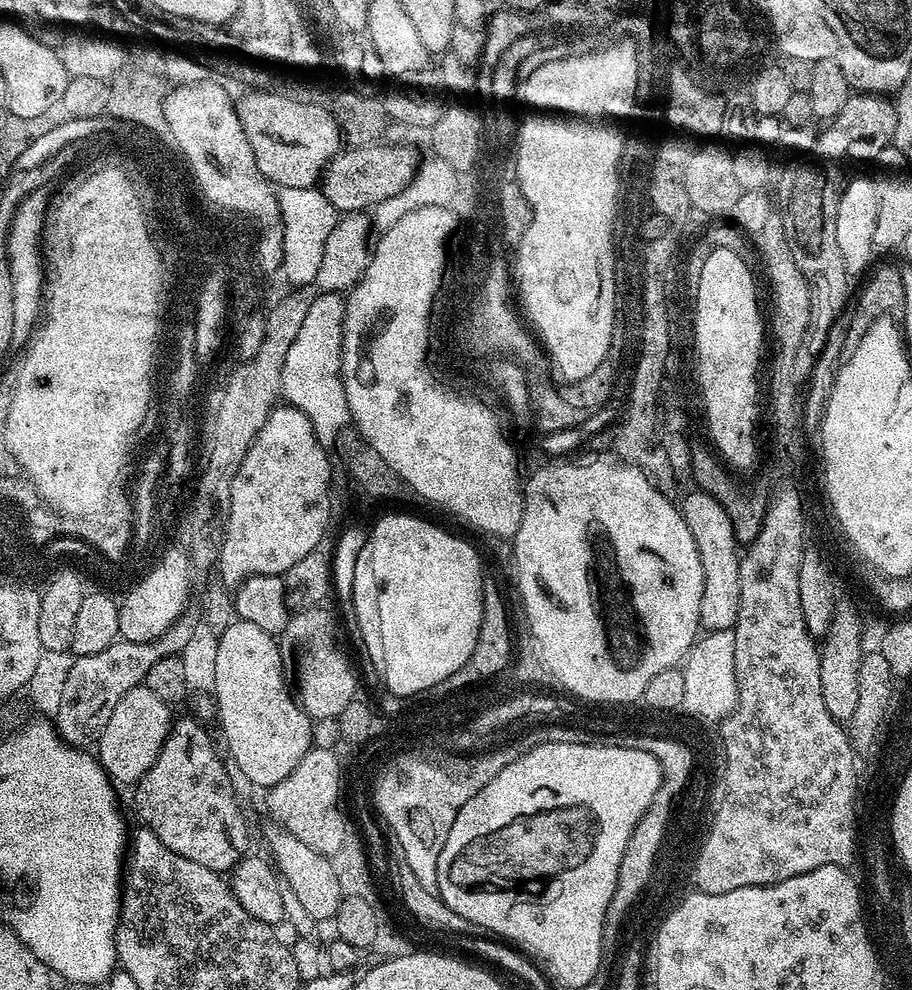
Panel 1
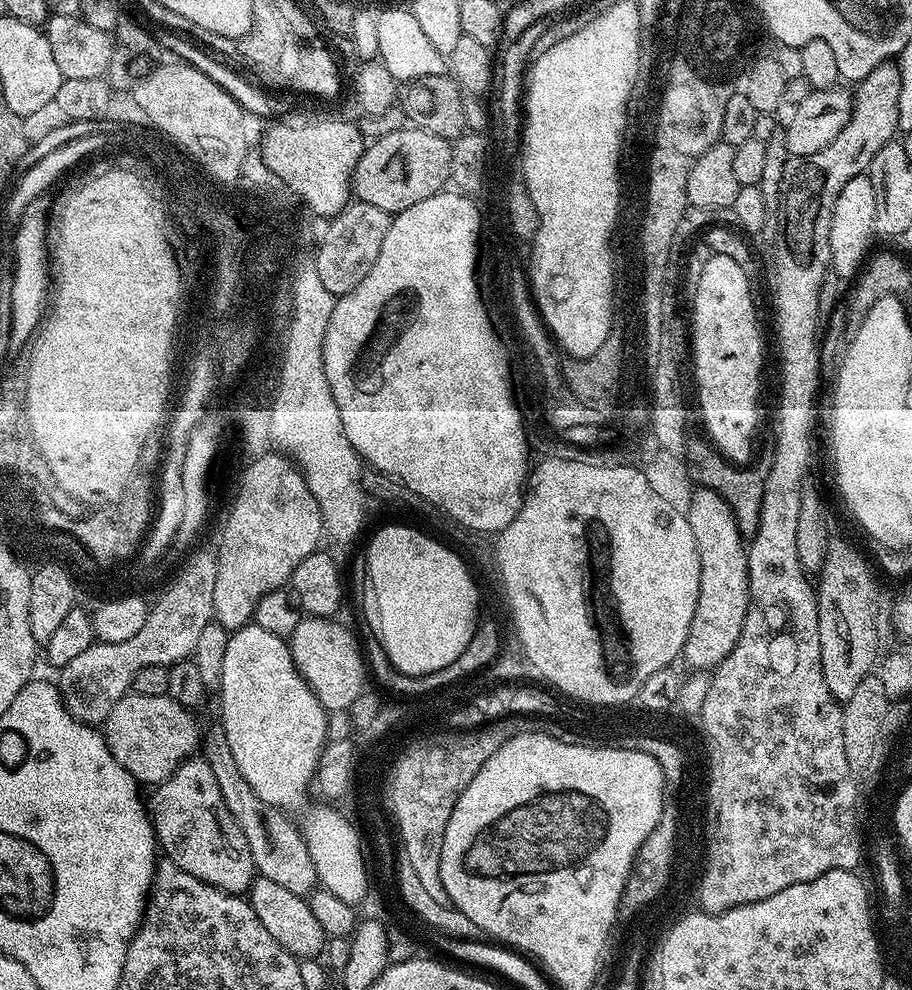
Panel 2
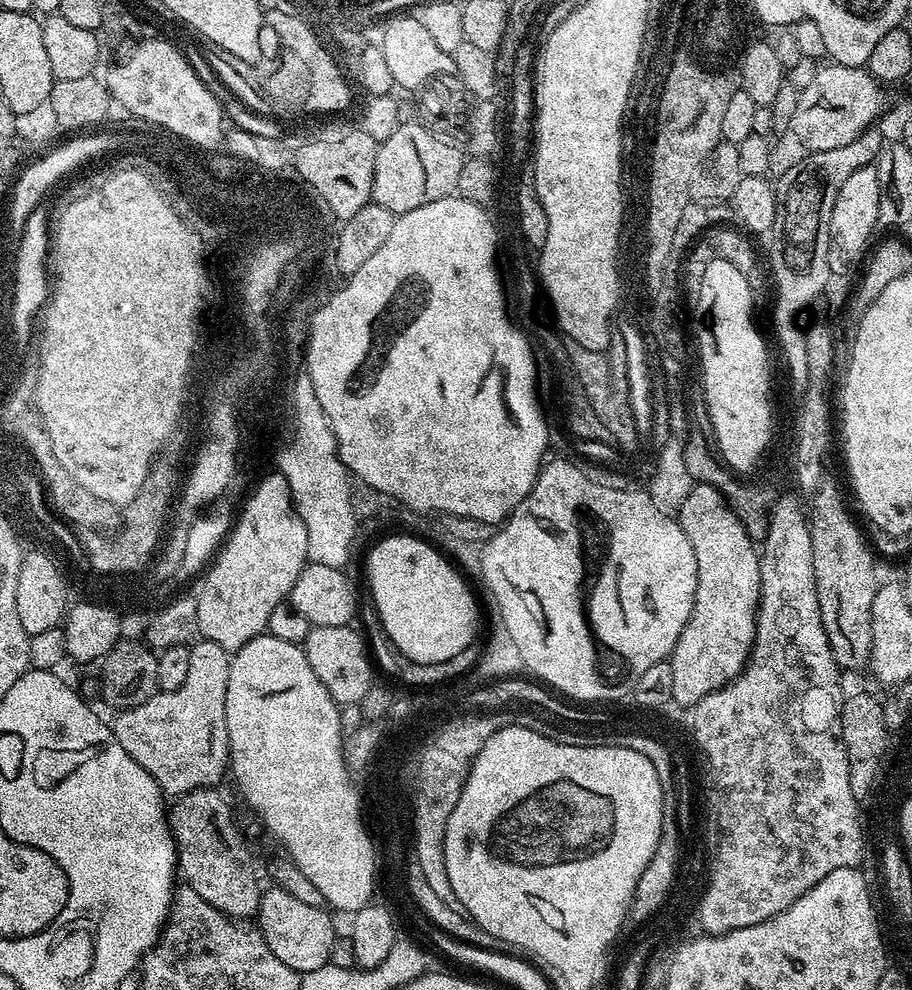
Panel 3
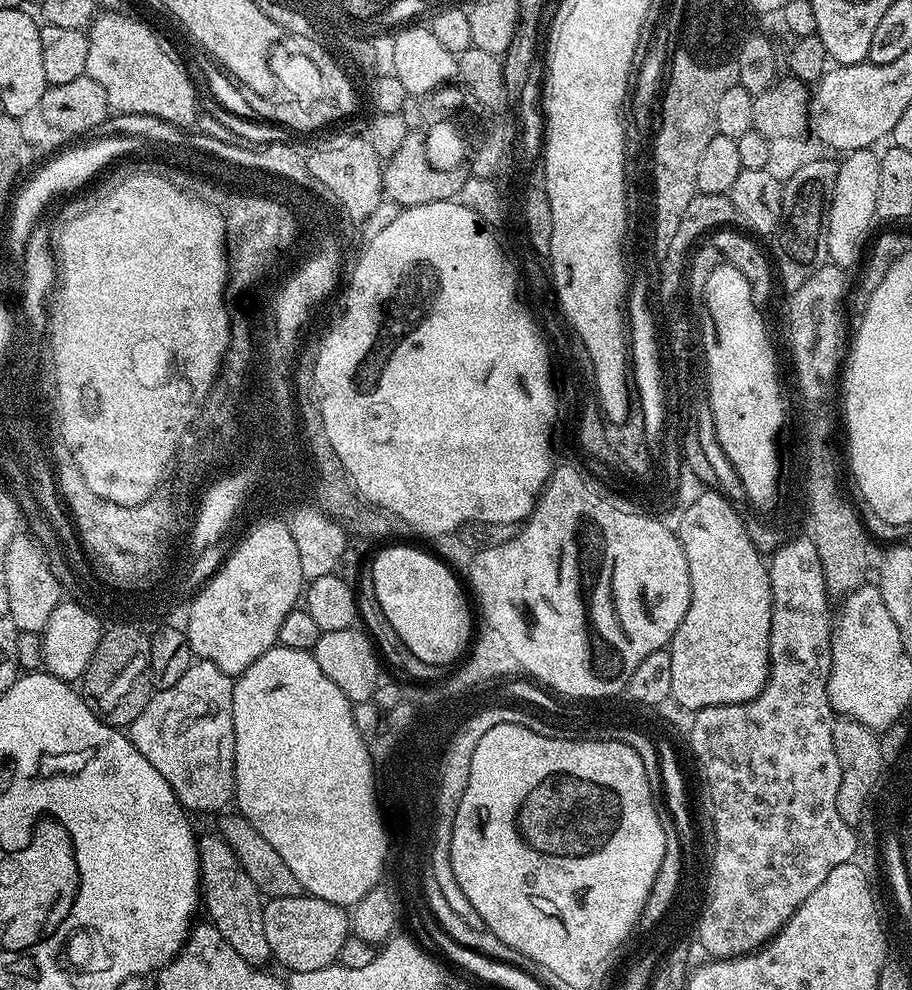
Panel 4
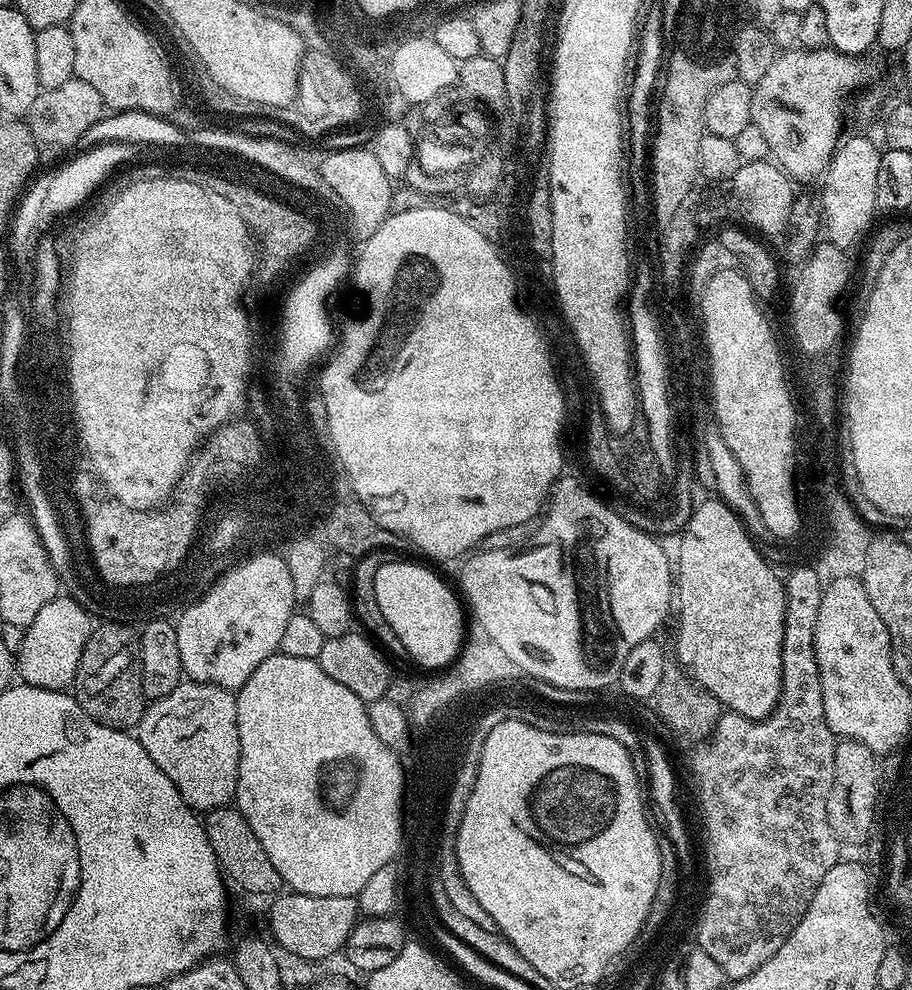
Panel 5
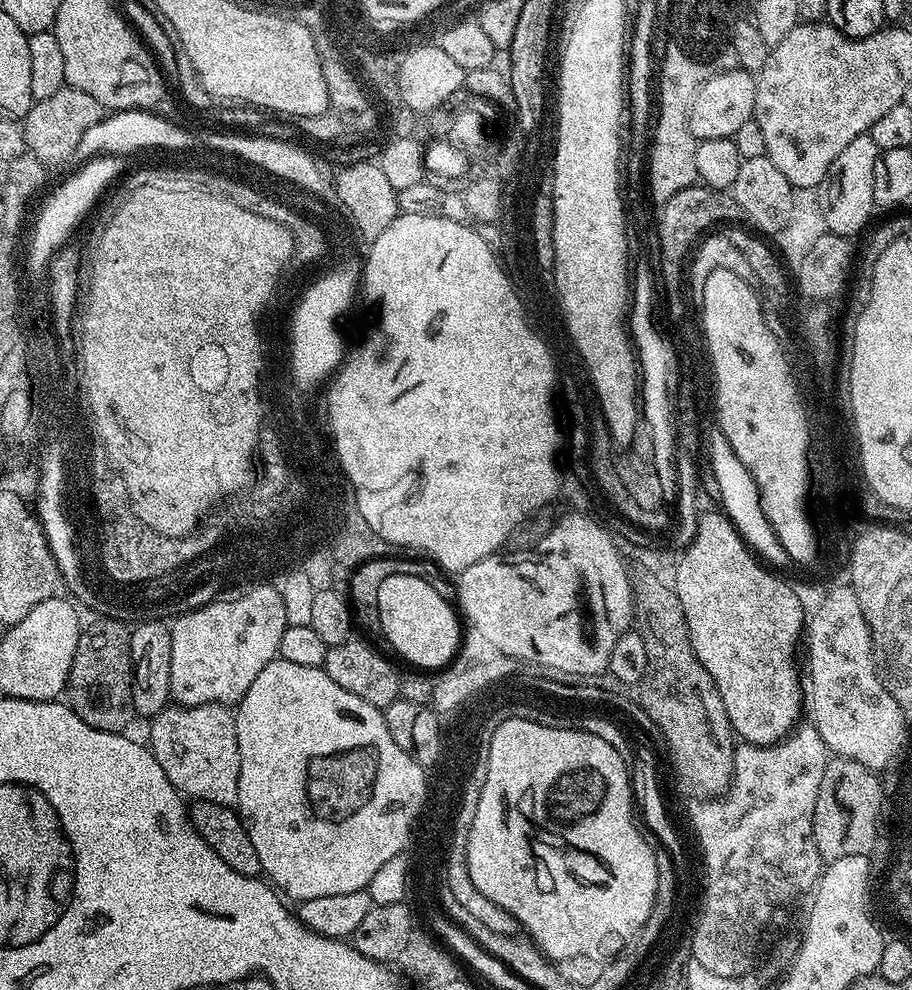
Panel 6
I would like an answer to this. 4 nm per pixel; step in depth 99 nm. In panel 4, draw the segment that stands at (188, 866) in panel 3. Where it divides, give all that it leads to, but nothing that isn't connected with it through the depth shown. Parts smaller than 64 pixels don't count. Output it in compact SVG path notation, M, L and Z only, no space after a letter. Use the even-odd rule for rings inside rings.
M201 835L198 847L200 849L200 895L203 911L204 908L208 911L207 919L222 934L222 938L226 938L226 942L230 942L230 946L234 946L234 950L238 950L238 954L246 958L246 962L257 966L267 965L272 960L272 951L270 942L266 942L266 930L262 926L265 897L243 870L223 836Z

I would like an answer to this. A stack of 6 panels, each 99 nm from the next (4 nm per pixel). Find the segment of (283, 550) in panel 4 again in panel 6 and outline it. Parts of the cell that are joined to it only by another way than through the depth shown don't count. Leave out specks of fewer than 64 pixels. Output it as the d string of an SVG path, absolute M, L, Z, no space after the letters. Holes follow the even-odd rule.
M275 583L256 584L233 600L193 607L187 620L171 629L172 700L185 708L203 704L239 705L254 678L279 657L282 630L288 626L282 594Z

